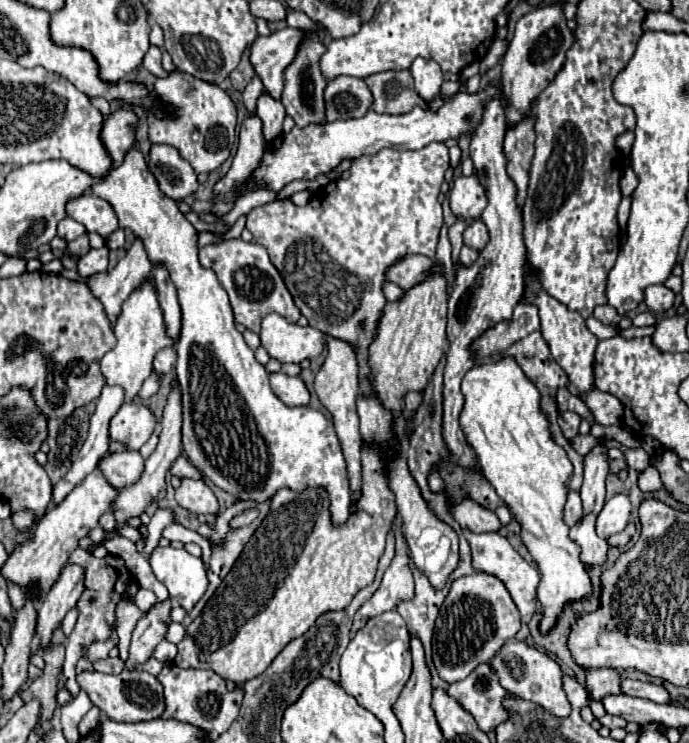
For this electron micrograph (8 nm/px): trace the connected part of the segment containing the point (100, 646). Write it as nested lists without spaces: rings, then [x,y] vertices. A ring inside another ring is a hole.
[[[112,628],[112,634],[110,634],[108,640],[104,640],[104,642],[92,642],[92,644],[88,646],[86,658],[88,658],[90,662],[96,662],[96,660],[100,660],[100,658],[106,658],[108,652],[110,652],[116,644],[118,644],[118,636],[116,636],[116,632],[114,632],[114,628]]]

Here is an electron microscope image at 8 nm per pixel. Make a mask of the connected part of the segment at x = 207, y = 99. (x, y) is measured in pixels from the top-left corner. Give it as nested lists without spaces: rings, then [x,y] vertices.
[[[176,70],[168,78],[156,80],[152,96],[164,106],[164,112],[168,116],[158,118],[152,110],[146,110],[150,142],[174,146],[180,152],[180,156],[190,162],[190,166],[194,168],[196,174],[216,170],[230,156],[230,150],[232,150],[230,146],[234,146],[234,140],[236,140],[236,104],[230,100],[230,96],[224,90],[220,90],[214,84],[206,84],[204,80],[198,80],[194,76],[186,76],[186,74]]]

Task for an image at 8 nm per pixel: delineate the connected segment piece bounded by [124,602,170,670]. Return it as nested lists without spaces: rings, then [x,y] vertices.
[[[170,602],[154,604],[148,610],[148,614],[142,620],[138,620],[132,634],[130,654],[128,660],[124,662],[126,670],[134,670],[138,664],[144,664],[152,656],[156,644],[164,640],[168,622],[170,622]]]

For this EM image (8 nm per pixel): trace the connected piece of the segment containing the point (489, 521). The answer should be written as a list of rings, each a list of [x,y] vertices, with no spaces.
[[[464,500],[462,504],[454,506],[454,518],[460,522],[462,528],[476,532],[476,534],[500,530],[500,522],[498,522],[496,514],[474,504],[472,500]]]

